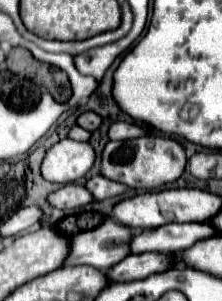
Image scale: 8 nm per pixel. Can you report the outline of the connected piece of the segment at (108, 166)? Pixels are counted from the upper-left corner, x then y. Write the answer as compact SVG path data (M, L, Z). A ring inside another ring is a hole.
M141 136L133 140L107 142L101 154L101 176L113 182L121 182L133 190L157 190L163 184L175 182L187 164L185 150L171 138Z

